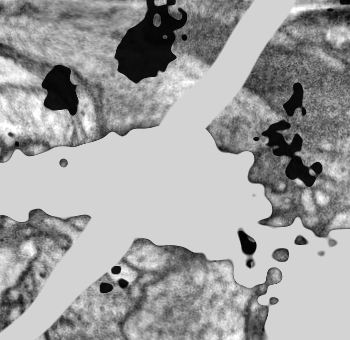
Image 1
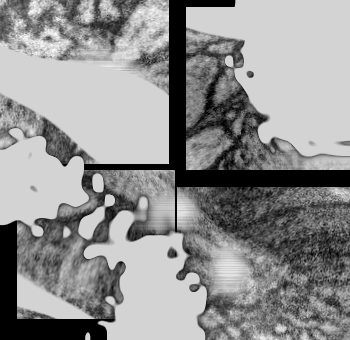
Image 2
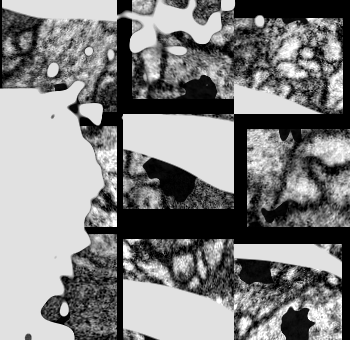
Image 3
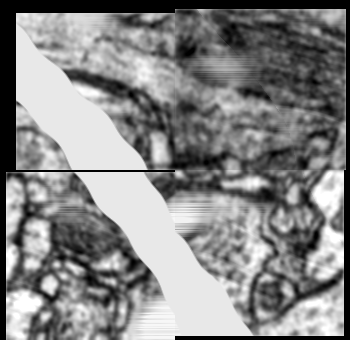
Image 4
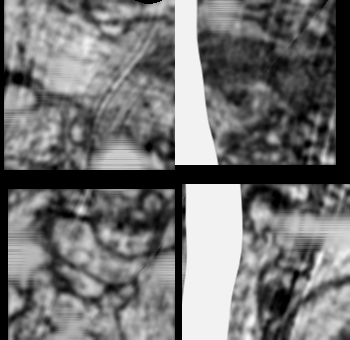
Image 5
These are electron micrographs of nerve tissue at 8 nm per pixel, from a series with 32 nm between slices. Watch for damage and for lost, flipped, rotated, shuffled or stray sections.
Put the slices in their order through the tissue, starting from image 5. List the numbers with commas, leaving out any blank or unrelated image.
5, 2, 1, 4, 3

